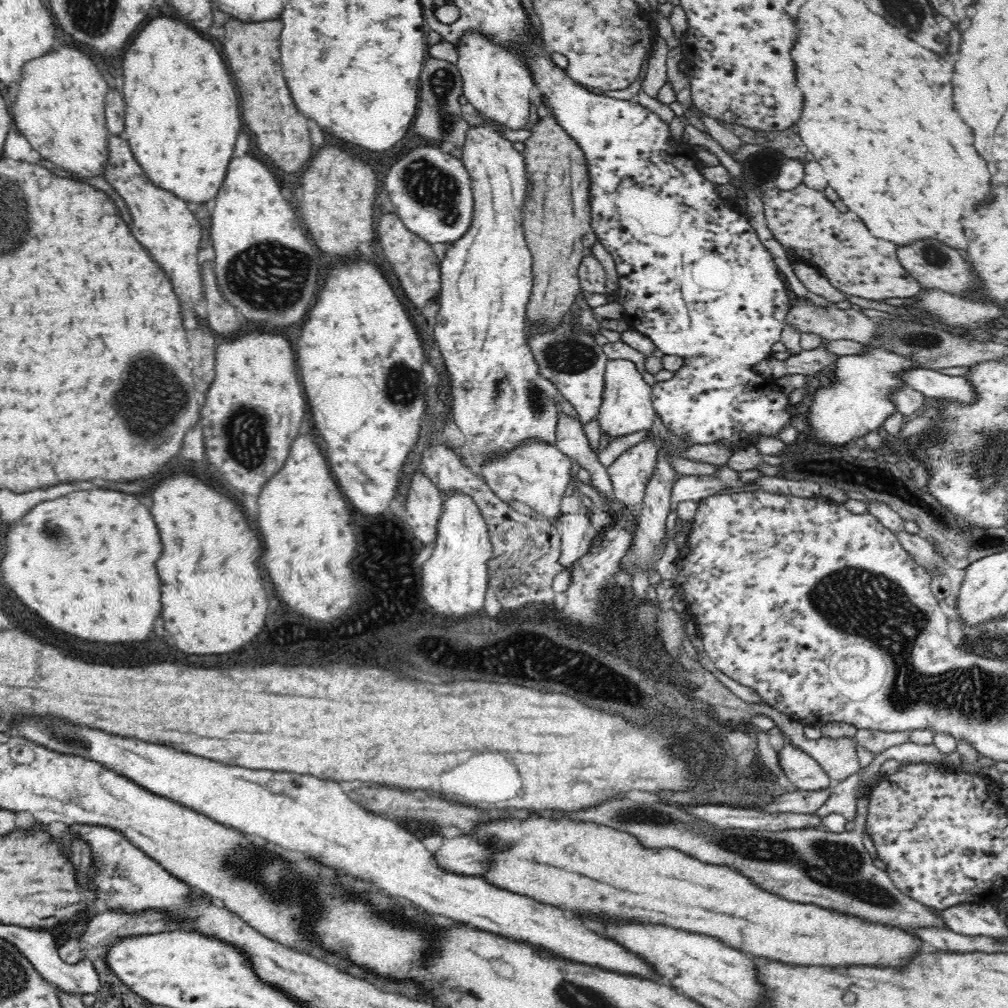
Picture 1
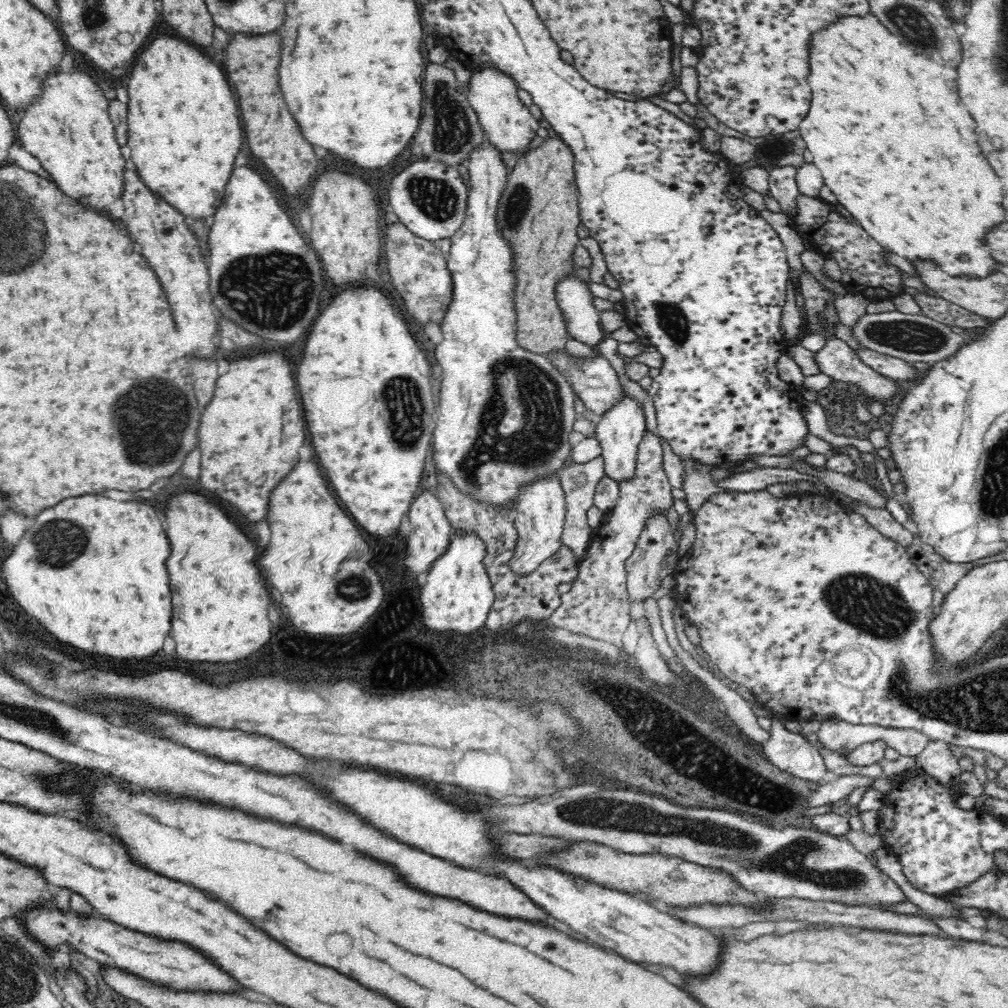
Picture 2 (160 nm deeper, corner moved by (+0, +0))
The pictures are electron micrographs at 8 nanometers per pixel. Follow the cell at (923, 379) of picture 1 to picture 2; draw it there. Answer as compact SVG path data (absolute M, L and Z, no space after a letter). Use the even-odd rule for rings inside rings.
M870 349L857 351L857 353L864 364L884 376L890 376L890 378L898 380L910 380L910 382L920 378L919 370L912 367L908 361L897 359L887 354L880 354Z

